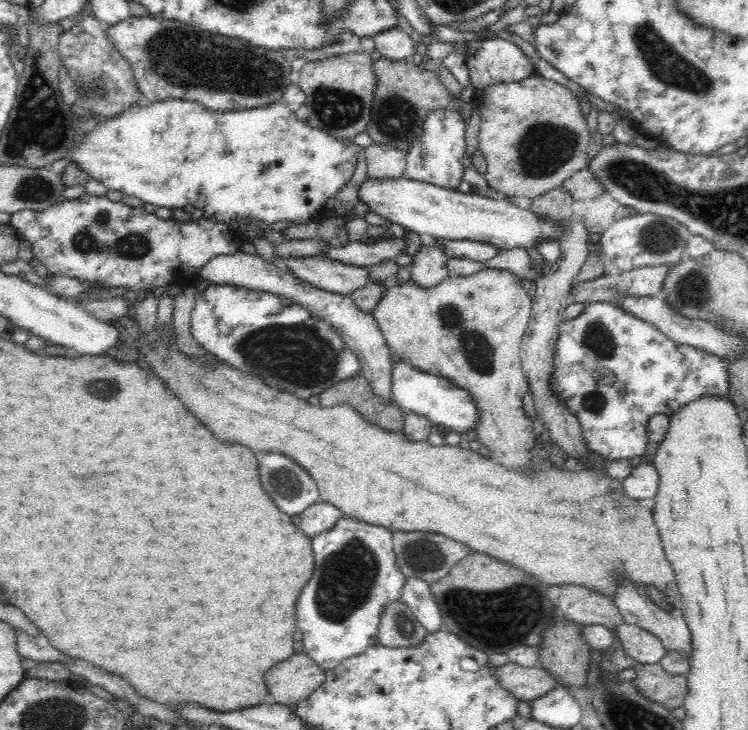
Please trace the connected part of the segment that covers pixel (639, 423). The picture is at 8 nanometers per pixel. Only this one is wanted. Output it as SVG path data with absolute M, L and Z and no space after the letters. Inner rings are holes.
M610 302L584 304L578 316L560 323L552 363L552 395L578 419L587 448L609 462L644 454L652 416L670 417L700 398L727 399L731 388L728 362L672 342L653 324Z

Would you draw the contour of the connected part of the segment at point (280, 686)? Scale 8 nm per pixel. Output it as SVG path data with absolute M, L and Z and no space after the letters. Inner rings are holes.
M303 652L294 654L264 674L268 700L291 709L308 698L324 679L325 673Z

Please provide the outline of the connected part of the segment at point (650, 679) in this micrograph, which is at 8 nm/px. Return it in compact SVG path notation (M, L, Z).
M636 663L631 668L636 673L632 683L640 696L670 710L681 706L687 691L685 675L670 674L659 663Z

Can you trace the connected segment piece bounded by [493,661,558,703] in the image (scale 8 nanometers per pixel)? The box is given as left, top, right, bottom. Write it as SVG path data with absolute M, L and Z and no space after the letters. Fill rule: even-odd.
M510 661L494 668L493 676L502 688L514 693L518 700L526 700L528 703L537 696L550 692L558 684L540 666L524 668Z

